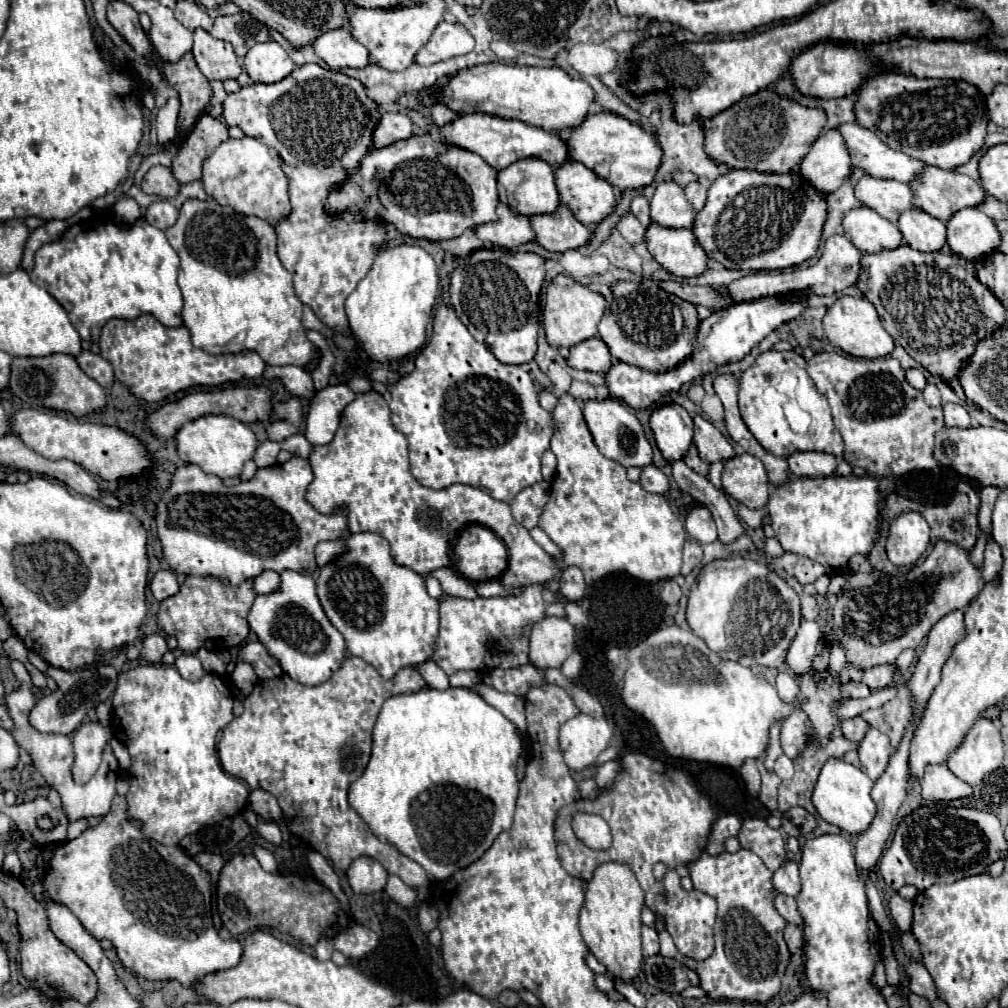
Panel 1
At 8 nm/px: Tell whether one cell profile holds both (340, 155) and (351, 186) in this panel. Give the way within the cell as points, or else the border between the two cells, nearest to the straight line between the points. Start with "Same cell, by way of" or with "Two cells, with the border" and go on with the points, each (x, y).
Two cells, with the border (369, 153), (360, 161), (358, 170), (349, 177), (346, 177), (339, 185), (332, 187), (326, 198)

